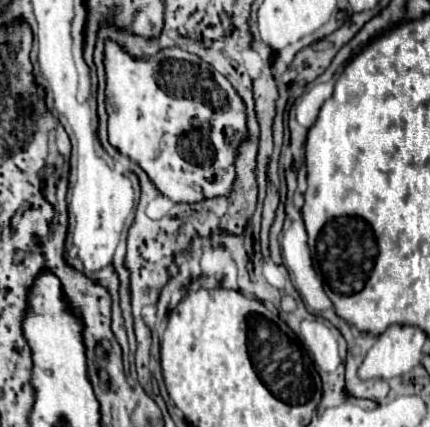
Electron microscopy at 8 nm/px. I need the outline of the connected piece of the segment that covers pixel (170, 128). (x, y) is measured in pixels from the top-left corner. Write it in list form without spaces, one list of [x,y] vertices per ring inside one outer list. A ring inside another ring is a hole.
[[[112,38],[104,40],[104,70],[106,70],[106,98],[108,98],[108,106],[106,112],[110,116],[110,144],[124,156],[128,156],[132,162],[136,162],[150,178],[150,182],[154,182],[154,186],[168,196],[174,202],[200,202],[202,198],[214,198],[214,196],[228,196],[230,194],[230,186],[234,182],[234,156],[236,156],[236,148],[240,144],[242,138],[246,138],[246,110],[242,100],[238,98],[238,94],[234,92],[232,84],[218,74],[216,70],[212,70],[212,66],[208,62],[204,62],[202,58],[198,58],[196,54],[190,54],[186,50],[180,48],[164,48],[154,56],[146,56],[146,58],[138,58],[132,56],[130,52],[126,52],[118,42],[114,42]]]

